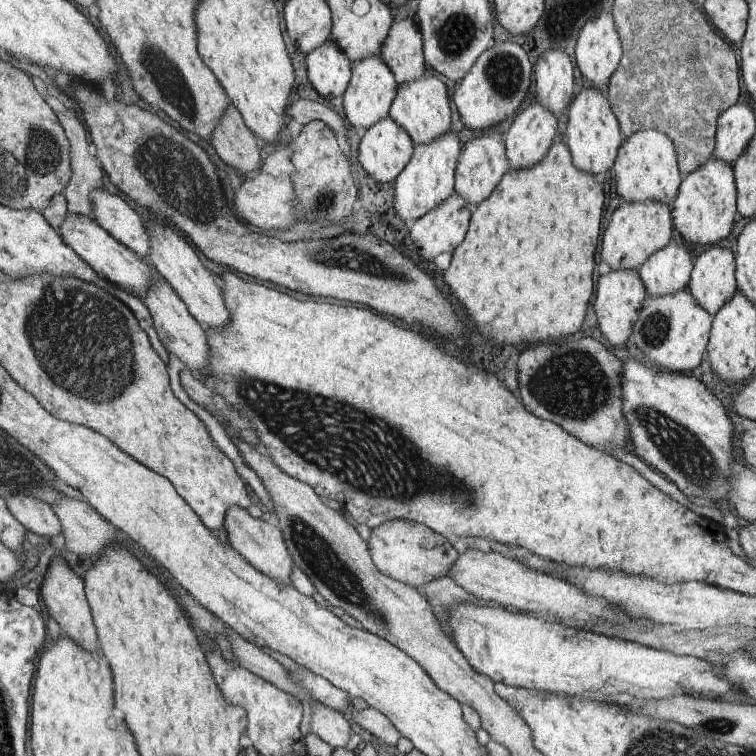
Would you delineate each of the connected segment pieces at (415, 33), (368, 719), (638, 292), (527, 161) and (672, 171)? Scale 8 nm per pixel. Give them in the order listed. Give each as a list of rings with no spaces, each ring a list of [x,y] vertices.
[[[408,18],[392,24],[381,56],[399,85],[425,77],[423,36],[420,36],[420,30],[416,30],[414,22]]]
[[[372,707],[359,711],[351,710],[349,720],[356,722],[358,726],[382,740],[384,745],[394,746],[400,740],[401,734],[394,728],[393,722]]]
[[[611,270],[605,276],[598,276],[596,298],[593,300],[594,308],[600,332],[612,346],[626,348],[626,343],[631,340],[636,319],[639,318],[639,312],[644,308],[647,299],[646,285],[638,270]]]
[[[537,102],[522,109],[504,134],[512,168],[525,171],[542,163],[552,148],[556,132],[558,120],[543,105]]]
[[[644,129],[628,136],[615,160],[614,172],[618,196],[627,203],[656,201],[668,205],[670,200],[678,198],[684,179],[679,171],[674,142],[662,131],[654,129]]]

